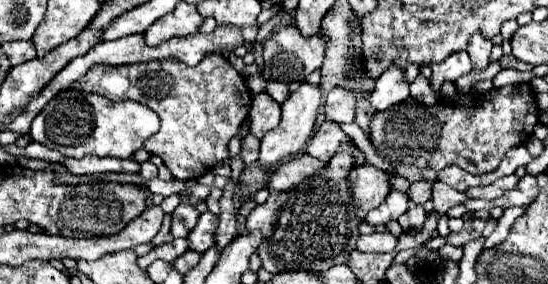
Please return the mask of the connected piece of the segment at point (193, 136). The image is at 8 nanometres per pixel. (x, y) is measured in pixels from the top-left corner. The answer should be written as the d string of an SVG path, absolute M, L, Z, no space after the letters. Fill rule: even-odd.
M219 52L203 56L193 68L171 58L131 66L95 66L71 88L95 92L109 100L131 98L157 112L161 128L145 142L145 150L157 154L177 180L199 178L215 164L227 160L227 144L247 120L251 108L245 78Z

